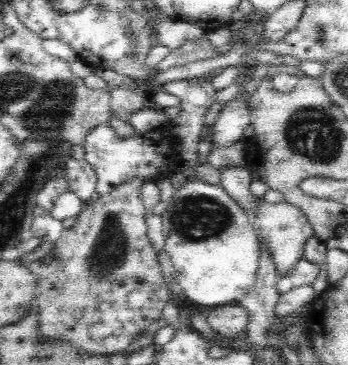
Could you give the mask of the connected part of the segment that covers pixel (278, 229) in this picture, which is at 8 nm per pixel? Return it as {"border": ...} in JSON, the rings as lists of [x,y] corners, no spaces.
{"border":[[[256,197],[251,214],[251,225],[258,235],[259,243],[263,242],[273,260],[275,272],[279,276],[288,276],[304,258],[304,247],[307,240],[315,235],[314,227],[307,216],[297,207],[286,202],[268,203],[264,197]]]}

